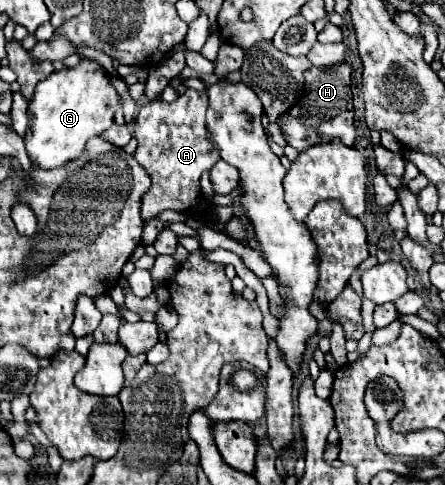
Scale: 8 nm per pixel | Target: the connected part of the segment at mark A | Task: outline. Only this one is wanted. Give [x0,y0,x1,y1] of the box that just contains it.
[132,88,220,222]

